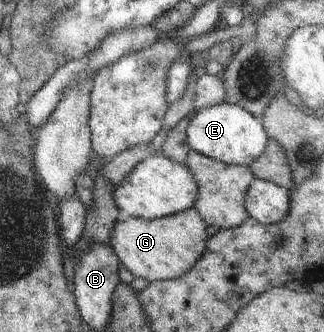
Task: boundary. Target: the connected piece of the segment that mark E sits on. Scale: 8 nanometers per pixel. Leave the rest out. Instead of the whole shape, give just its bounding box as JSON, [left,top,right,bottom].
[185,101,269,166]

